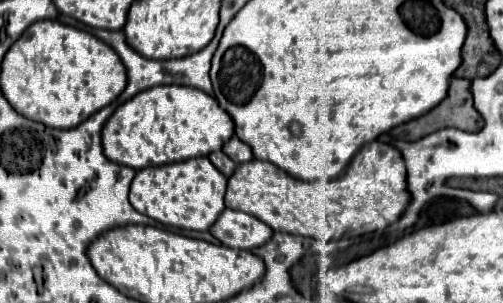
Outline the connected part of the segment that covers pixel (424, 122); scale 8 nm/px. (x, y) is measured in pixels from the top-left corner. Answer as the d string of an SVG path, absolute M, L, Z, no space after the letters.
M451 78L447 98L429 110L405 124L407 140L419 140L439 128L459 128L467 132L479 132L483 128L483 118L473 106L471 82L463 78Z

